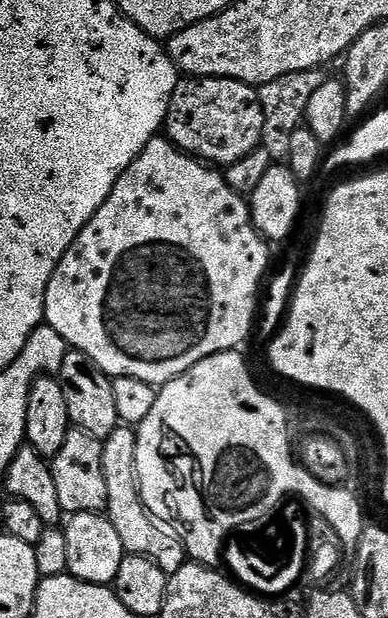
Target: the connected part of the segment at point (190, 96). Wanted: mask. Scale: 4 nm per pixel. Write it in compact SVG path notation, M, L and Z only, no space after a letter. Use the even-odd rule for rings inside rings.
M185 77L174 88L174 96L168 109L166 137L173 146L180 147L184 153L191 154L193 158L198 158L213 167L223 168L234 164L234 160L242 160L242 156L250 156L250 152L254 152L254 148L261 145L262 136L263 114L257 87L248 86L233 78Z

